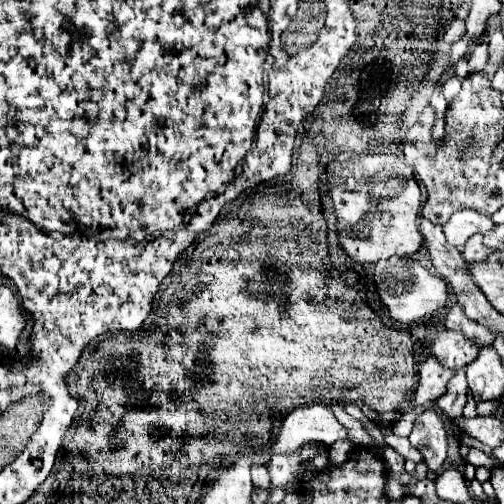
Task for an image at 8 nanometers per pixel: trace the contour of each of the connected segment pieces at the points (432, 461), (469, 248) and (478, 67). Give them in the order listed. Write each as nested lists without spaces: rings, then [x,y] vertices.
[[[433,410],[421,412],[413,424],[409,440],[411,446],[423,454],[427,468],[437,472],[447,458],[445,420],[439,418]]]
[[[475,234],[473,238],[465,244],[463,258],[465,258],[465,260],[481,260],[481,258],[485,256],[485,252],[493,252],[493,248],[485,248],[485,246],[483,246],[483,236],[481,234]]]
[[[475,44],[469,56],[469,72],[481,72],[487,62],[487,44]]]

